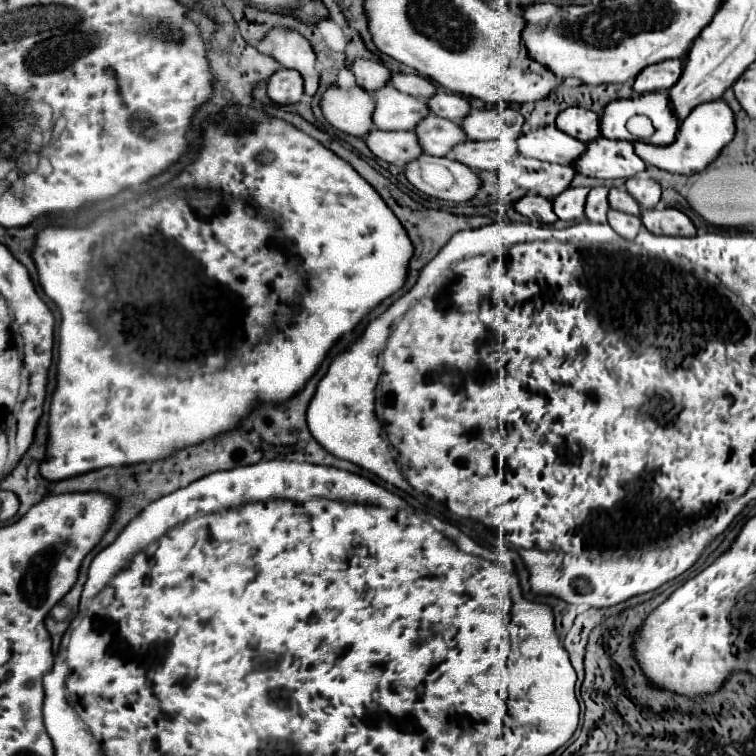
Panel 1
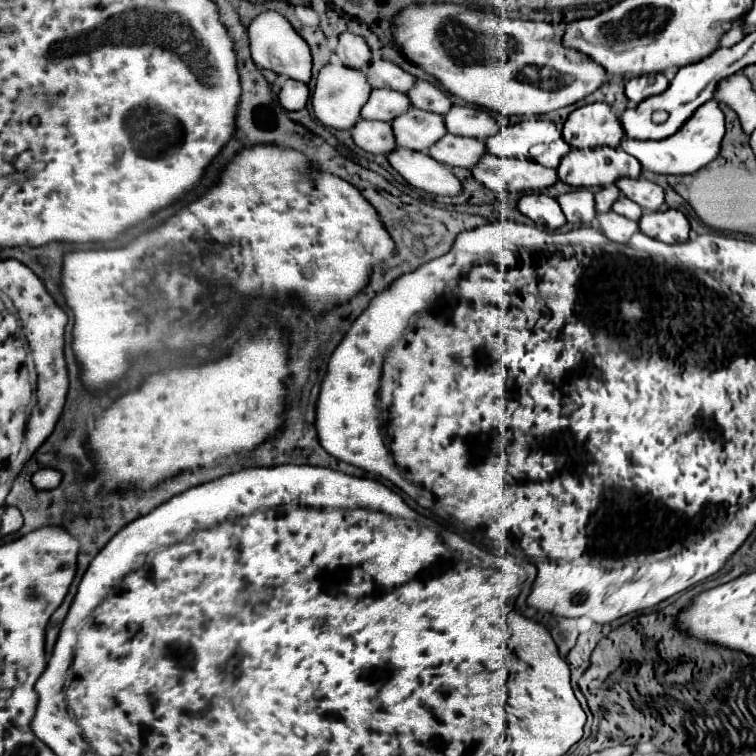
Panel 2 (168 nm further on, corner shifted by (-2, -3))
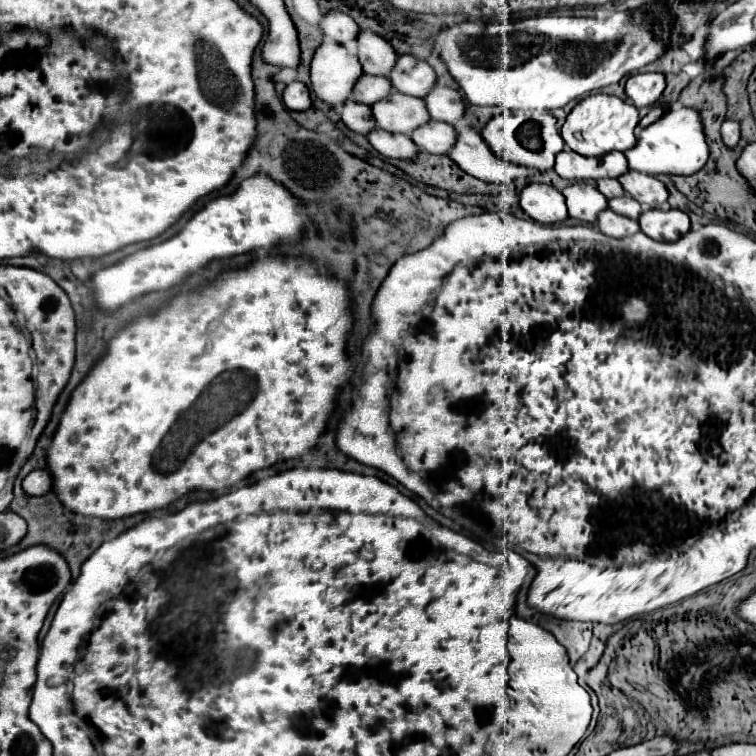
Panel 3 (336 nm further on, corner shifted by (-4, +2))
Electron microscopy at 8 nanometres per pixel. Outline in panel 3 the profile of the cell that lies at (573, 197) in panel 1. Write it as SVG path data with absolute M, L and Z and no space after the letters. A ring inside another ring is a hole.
M576 182L562 190L572 218L594 224L598 214L608 208L606 196L592 182Z

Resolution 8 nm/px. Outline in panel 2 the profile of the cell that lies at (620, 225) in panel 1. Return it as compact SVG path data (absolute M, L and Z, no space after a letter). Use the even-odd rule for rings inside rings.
M614 211L602 213L598 219L600 219L600 229L604 231L604 235L616 243L628 243L630 237L640 229L636 221L628 221L626 217Z

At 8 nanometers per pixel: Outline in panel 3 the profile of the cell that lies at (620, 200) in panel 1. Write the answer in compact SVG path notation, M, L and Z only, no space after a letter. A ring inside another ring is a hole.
M620 196L620 198L612 198L612 200L608 202L608 206L610 206L610 210L614 210L616 214L628 216L628 218L632 218L632 220L636 220L636 218L640 216L640 212L642 212L640 204L638 204L638 202L636 202L632 196Z

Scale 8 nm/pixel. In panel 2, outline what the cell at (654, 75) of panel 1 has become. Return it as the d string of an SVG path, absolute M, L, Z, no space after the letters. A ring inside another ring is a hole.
M648 73L648 75L640 75L640 77L632 77L626 83L626 95L630 101L640 103L646 97L652 95L660 95L664 89L668 87L668 79L662 73Z

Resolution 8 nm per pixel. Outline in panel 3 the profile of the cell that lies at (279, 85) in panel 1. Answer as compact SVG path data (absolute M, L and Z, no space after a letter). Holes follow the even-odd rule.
M290 82L284 90L284 104L288 110L308 110L312 106L312 100L310 100L310 92L308 88L302 84L302 82Z

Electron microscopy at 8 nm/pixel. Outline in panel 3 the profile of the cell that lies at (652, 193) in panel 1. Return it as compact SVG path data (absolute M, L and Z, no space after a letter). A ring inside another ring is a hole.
M628 170L626 174L622 174L618 178L618 182L626 190L626 194L630 194L634 200L638 200L642 204L644 210L662 208L666 204L666 200L668 200L666 186L660 180L656 180L654 176L650 176L650 174Z

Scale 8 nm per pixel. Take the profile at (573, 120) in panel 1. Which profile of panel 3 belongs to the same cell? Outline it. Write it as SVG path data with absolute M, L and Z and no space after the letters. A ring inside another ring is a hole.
M592 94L584 100L580 100L572 112L566 116L566 122L562 126L562 140L572 152L578 152L582 156L602 156L606 152L618 150L626 152L634 148L636 134L634 128L640 122L638 110L632 104L626 104L618 96L610 94Z

